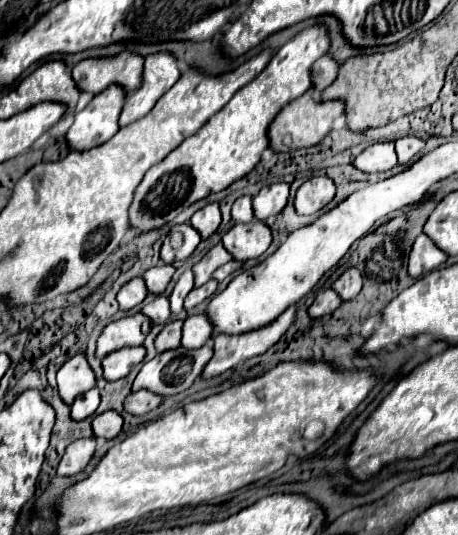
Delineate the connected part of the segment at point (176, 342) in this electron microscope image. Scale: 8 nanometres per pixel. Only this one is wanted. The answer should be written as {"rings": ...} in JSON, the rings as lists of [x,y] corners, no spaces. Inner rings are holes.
{"rings":[[[175,319],[175,321],[171,321],[169,325],[163,327],[163,331],[155,337],[157,353],[163,353],[167,349],[175,349],[175,347],[181,345],[181,325],[183,325],[183,321]]]}

